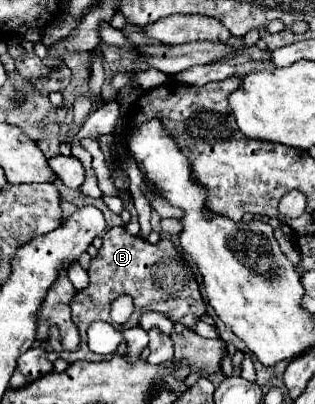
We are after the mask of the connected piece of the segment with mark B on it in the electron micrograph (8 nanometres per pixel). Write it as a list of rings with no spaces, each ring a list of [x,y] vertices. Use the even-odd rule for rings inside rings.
[[[115,226],[105,232],[103,246],[99,250],[99,256],[91,260],[89,268],[89,286],[83,292],[77,292],[75,300],[71,302],[71,318],[79,330],[81,342],[75,352],[67,352],[63,348],[53,348],[69,362],[75,360],[103,360],[109,356],[93,354],[87,348],[87,328],[95,320],[107,320],[111,312],[111,302],[119,296],[131,296],[135,304],[135,312],[129,318],[129,324],[113,324],[115,330],[123,332],[127,328],[139,326],[139,318],[143,312],[159,312],[165,318],[169,318],[173,324],[181,322],[183,326],[189,326],[195,330],[195,324],[201,320],[203,314],[207,314],[203,296],[199,292],[199,284],[195,280],[195,274],[187,260],[175,250],[175,244],[169,238],[163,238],[159,244],[149,244],[145,238],[131,236],[125,226]]]

